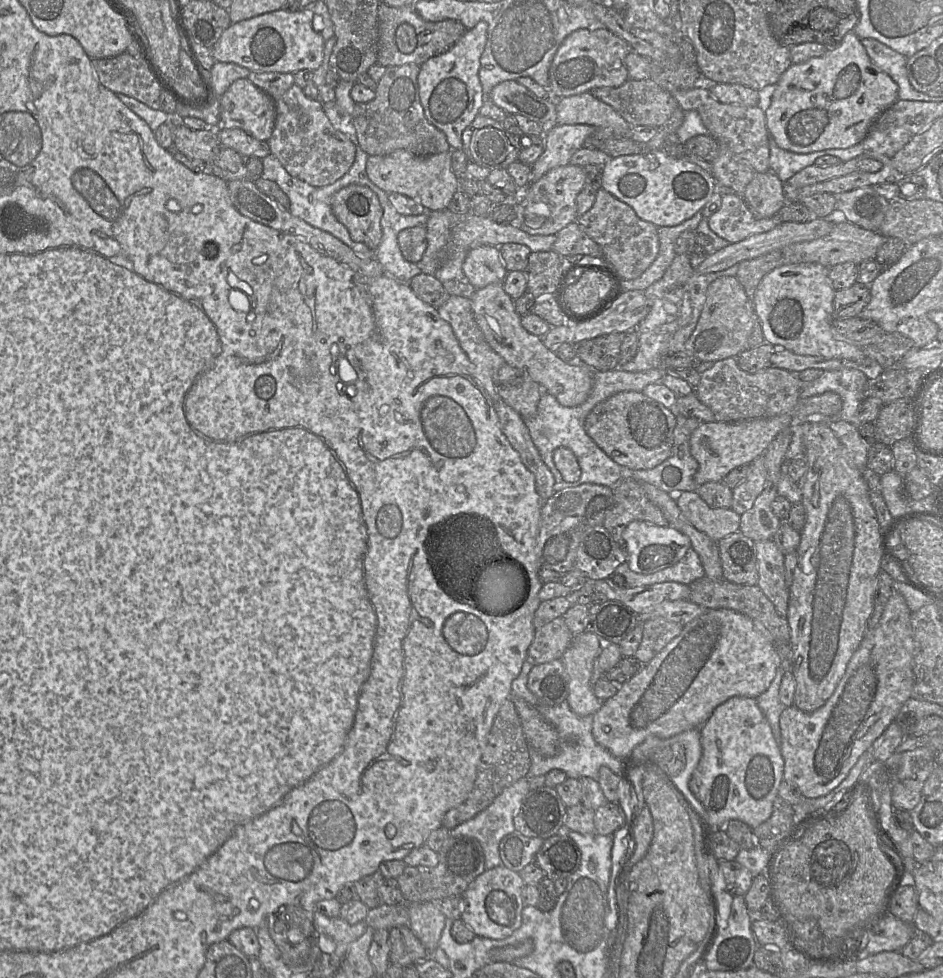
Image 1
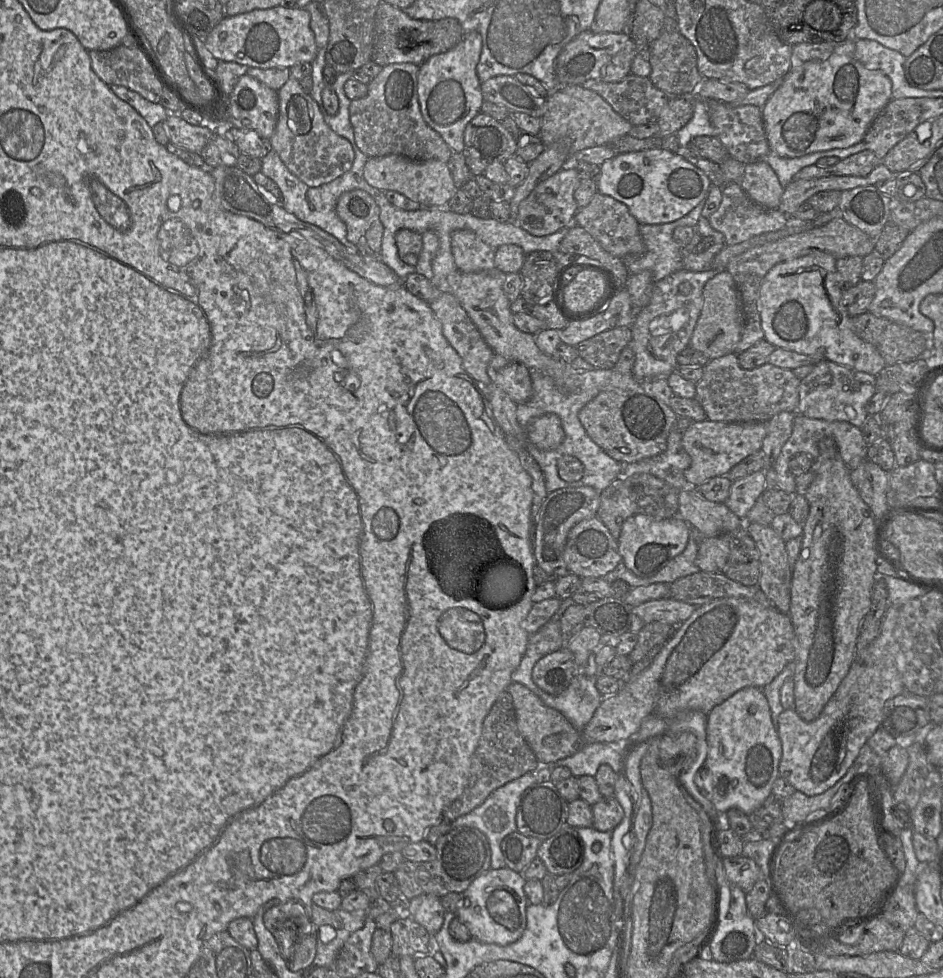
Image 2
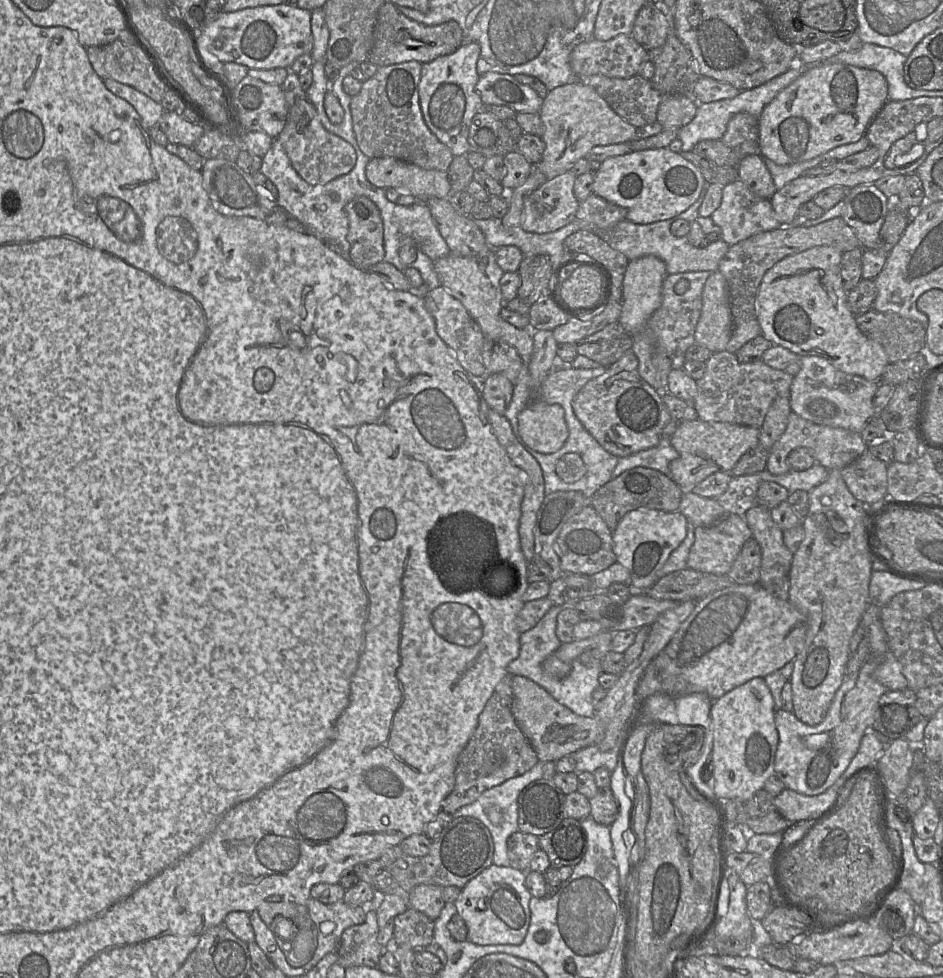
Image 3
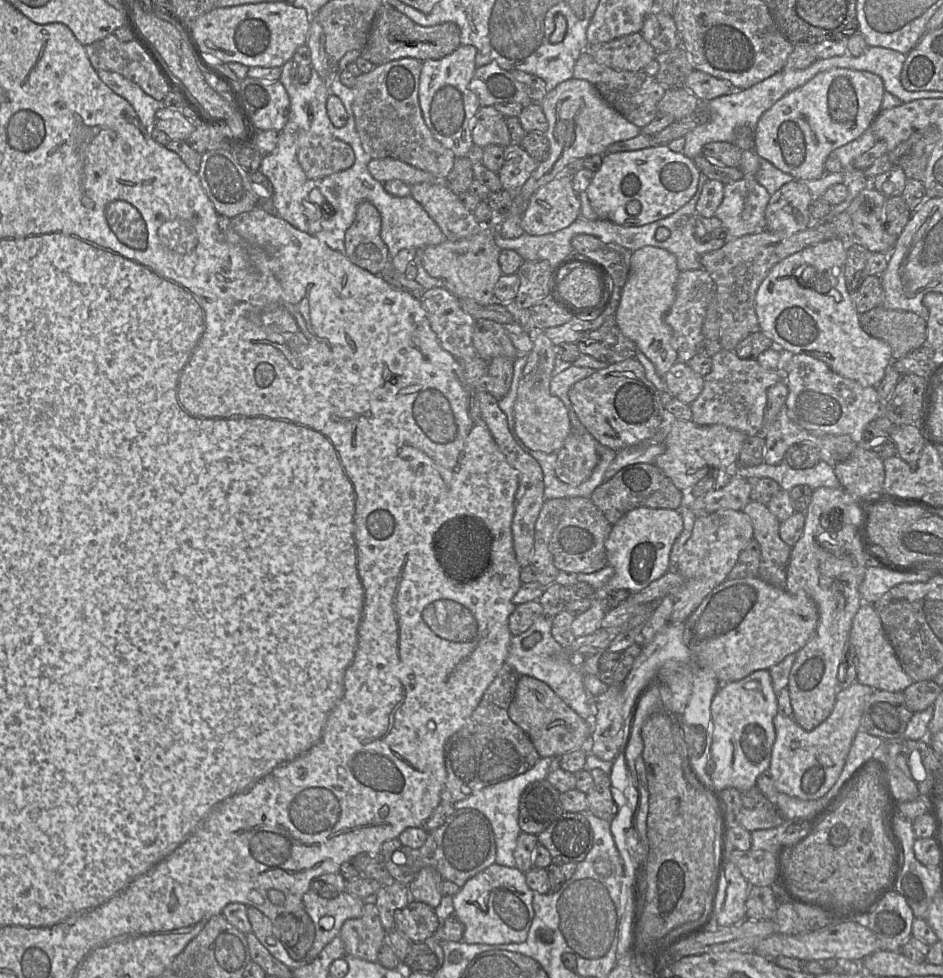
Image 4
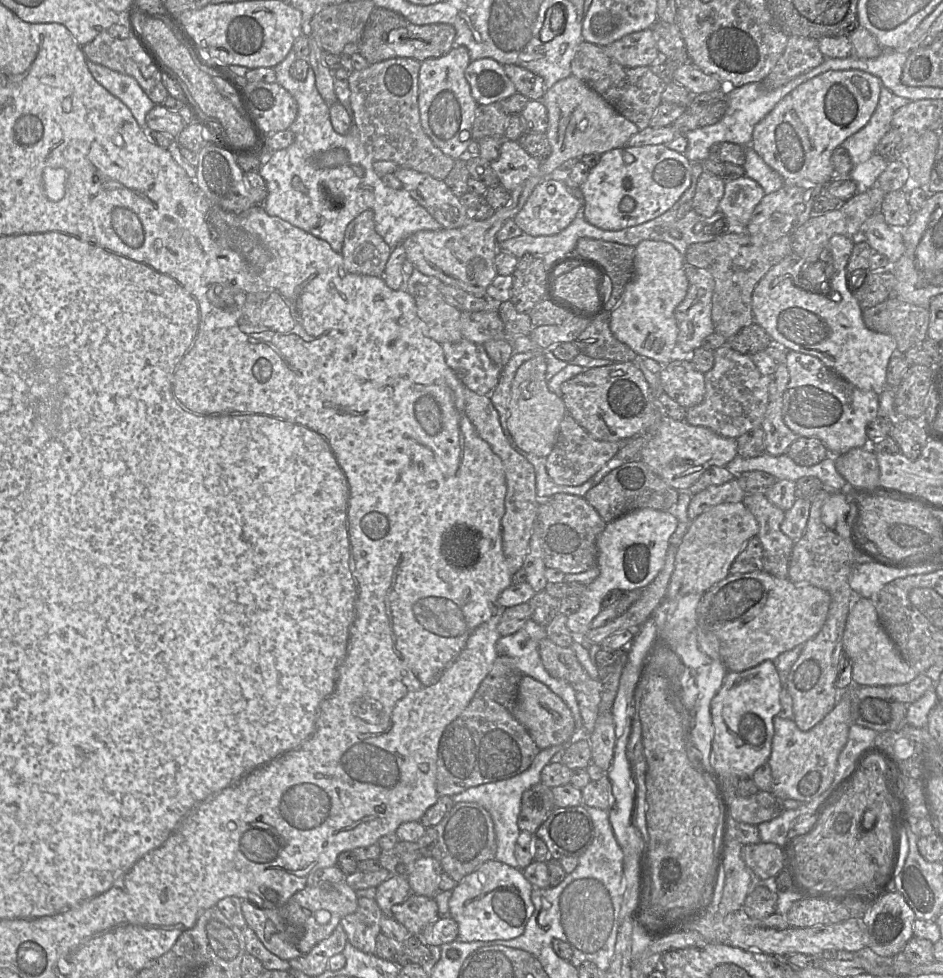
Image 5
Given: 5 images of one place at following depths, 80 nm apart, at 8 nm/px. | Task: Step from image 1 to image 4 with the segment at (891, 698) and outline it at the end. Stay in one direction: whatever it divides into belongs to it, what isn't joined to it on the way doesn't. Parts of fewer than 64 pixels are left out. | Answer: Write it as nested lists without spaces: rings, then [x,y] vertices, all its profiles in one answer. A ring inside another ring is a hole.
[[[855,681],[847,688],[841,688],[831,714],[811,731],[802,729],[792,716],[777,713],[773,719],[776,738],[772,747],[769,770],[776,790],[802,800],[814,800],[825,795],[835,784],[844,767],[853,739],[860,728],[864,705],[874,688]]]

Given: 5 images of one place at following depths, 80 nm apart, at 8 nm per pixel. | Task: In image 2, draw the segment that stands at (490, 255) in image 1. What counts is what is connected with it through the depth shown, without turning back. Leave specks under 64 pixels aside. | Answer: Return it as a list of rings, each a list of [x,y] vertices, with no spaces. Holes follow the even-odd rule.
[[[457,230],[451,235],[451,251],[457,269],[476,273],[495,268],[495,249],[471,230]]]

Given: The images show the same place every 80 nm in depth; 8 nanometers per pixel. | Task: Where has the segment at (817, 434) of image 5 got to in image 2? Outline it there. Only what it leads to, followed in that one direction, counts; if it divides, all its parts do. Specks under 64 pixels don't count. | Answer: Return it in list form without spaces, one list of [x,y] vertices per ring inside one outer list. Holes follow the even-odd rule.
[[[821,359],[799,384],[799,403],[796,412],[808,418],[829,422],[845,421],[861,428],[869,415],[866,404],[876,392],[875,376],[832,361]]]

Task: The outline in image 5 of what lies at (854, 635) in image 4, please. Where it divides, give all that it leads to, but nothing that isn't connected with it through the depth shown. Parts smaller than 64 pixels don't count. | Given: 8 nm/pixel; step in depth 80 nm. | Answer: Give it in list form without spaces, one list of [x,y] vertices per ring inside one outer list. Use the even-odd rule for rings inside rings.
[[[859,597],[848,613],[843,633],[843,652],[852,661],[853,685],[887,687],[906,684],[920,673],[902,657],[885,629],[869,598]]]

